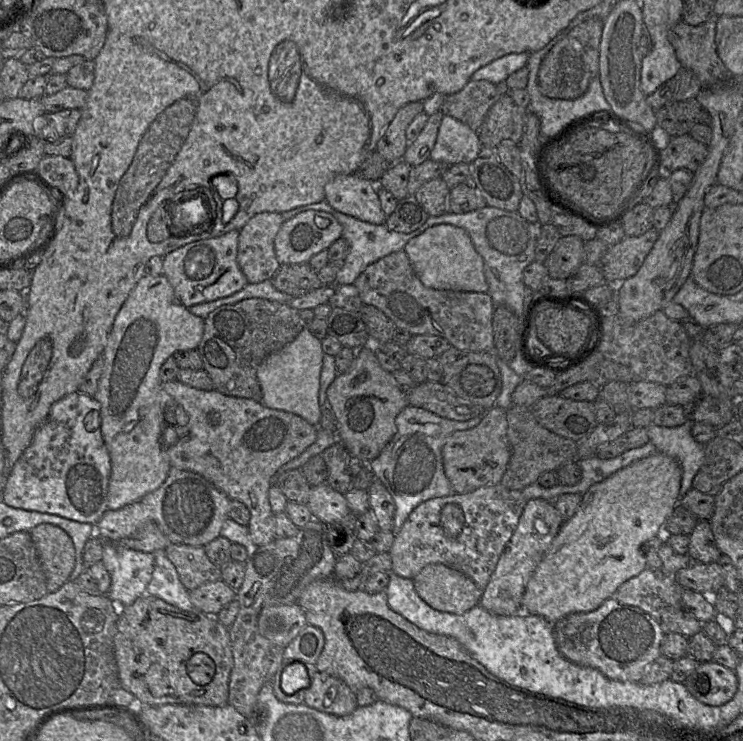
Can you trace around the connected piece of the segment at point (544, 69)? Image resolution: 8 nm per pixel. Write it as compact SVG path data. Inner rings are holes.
M597 18L581 23L547 53L538 70L538 87L542 95L552 99L574 100L586 92L593 77L599 75L603 23Z

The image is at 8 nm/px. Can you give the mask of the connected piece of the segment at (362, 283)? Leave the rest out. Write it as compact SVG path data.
M403 249L369 265L353 285L358 289L364 305L378 308L398 329L406 330L412 336L433 335L446 339L452 347L459 350L494 352L492 315L496 306L488 293L427 288L417 277Z

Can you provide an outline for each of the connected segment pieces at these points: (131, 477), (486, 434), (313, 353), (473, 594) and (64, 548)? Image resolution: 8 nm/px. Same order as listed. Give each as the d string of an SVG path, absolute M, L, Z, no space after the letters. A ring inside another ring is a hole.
M163 275L144 276L141 278L134 289L131 291L119 312L117 313L111 331L101 354L104 360L104 368L98 382L98 388L93 398L101 405L101 433L110 456L111 474L108 486L107 506L108 510L119 510L145 495L158 489L167 478L171 467L167 455L162 451L159 438L164 427L164 411L167 406L178 405L174 399L163 389L163 381L160 378L160 369L166 359L177 351L197 349L204 333L204 319L192 314L187 307L182 305L176 298L173 287L168 279Z
M493 406L486 410L477 426L456 431L448 437L442 449L442 459L445 475L455 493L466 494L500 483L511 456L505 410Z
M306 327L289 344L267 356L257 369L257 379L262 390L262 403L305 419L317 426L321 420L319 404L320 375L324 351L321 340Z
M430 564L414 578L419 597L433 609L463 614L480 603L483 590L464 573L443 564Z
M39 524L29 532L38 552L48 592L56 592L70 580L75 567L75 547L63 529L52 524Z

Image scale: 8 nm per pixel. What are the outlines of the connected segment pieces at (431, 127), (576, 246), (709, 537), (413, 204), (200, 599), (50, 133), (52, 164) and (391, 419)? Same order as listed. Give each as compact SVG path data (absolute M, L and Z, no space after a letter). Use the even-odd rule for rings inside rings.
M441 111L430 115L417 139L408 144L402 159L409 166L417 166L430 159L443 116Z
M561 236L552 252L543 261L548 275L556 279L566 279L584 261L584 241L578 236Z
M699 520L689 535L688 555L695 562L716 563L722 556L709 521Z
M407 195L399 200L394 212L386 218L389 230L398 233L411 233L421 227L429 218L427 212L414 196Z
M218 580L204 583L189 591L189 596L197 610L216 616L227 604L236 599L236 590Z
M80 109L45 112L33 120L33 129L40 140L56 141L72 137L80 117Z
M44 155L37 168L32 170L66 194L72 194L78 187L79 177L70 158Z
M368 348L356 352L351 367L338 374L327 389L327 399L338 422L337 437L351 456L361 460L375 459L397 432L395 419L409 400L392 373L385 371Z

